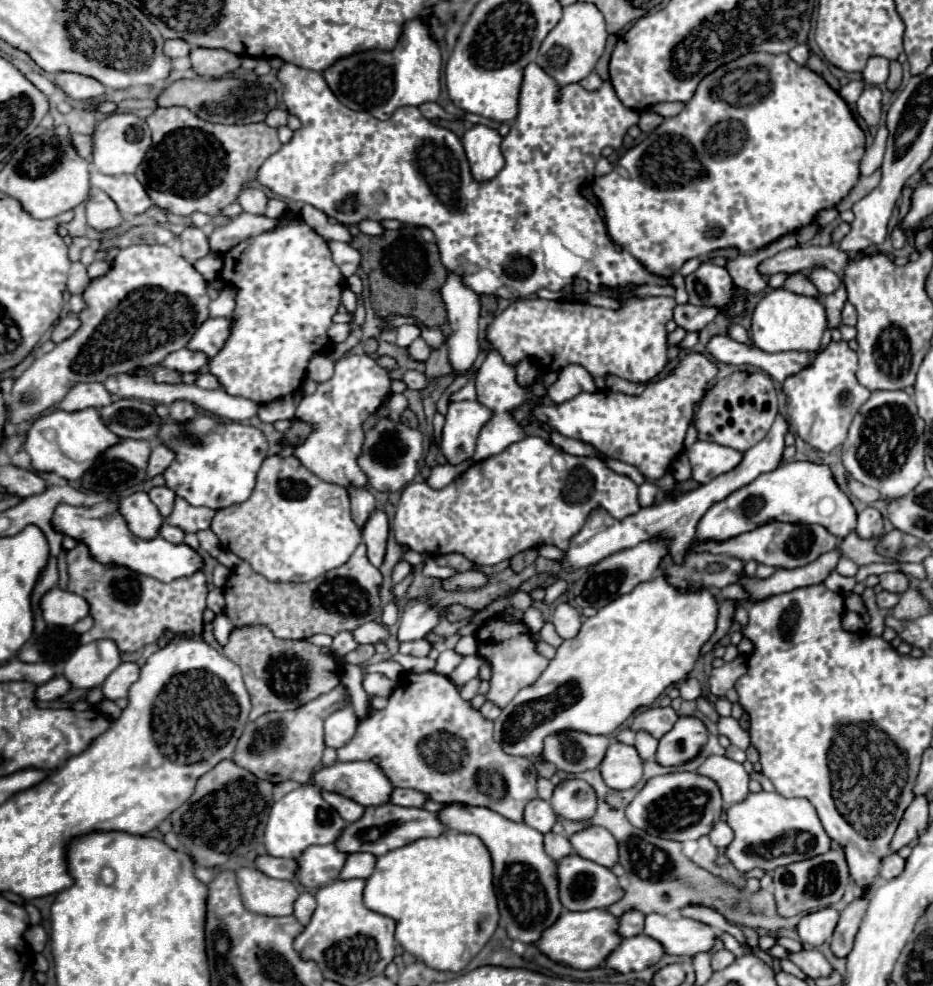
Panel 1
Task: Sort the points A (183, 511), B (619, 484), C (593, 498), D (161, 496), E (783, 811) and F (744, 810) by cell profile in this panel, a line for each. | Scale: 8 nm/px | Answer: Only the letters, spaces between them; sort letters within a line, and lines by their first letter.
A
B C
D
E F

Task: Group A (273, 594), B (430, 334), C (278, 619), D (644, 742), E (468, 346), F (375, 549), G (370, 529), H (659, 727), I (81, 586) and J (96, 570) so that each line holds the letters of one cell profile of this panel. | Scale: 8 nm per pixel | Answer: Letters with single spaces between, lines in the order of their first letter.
A C
B
D
E
F G
H
I J

